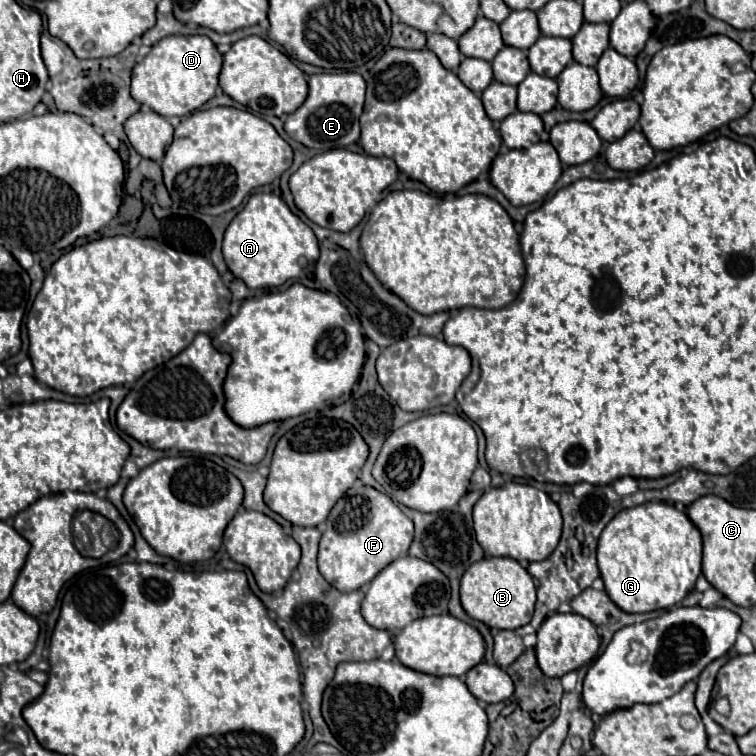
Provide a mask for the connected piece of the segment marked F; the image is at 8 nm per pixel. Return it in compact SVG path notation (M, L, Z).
M355 484L333 506L319 542L321 576L339 592L353 592L371 582L387 564L407 554L413 541L413 522L383 492Z

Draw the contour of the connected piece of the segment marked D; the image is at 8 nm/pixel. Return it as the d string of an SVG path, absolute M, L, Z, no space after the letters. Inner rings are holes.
M167 36L153 44L131 76L131 96L161 116L187 116L213 98L223 62L207 36Z

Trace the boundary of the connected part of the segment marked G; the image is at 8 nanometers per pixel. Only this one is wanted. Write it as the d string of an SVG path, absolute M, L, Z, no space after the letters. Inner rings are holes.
M645 502L639 504L635 508L627 508L621 510L601 532L599 538L599 546L597 546L597 564L599 564L599 572L601 572L601 580L605 582L605 592L607 596L625 612L653 612L653 610L663 610L663 608L671 608L675 604L679 604L693 588L695 588L695 580L701 574L701 534L695 528L695 524L687 518L685 512L679 512L675 506L671 504L663 504L663 502Z

